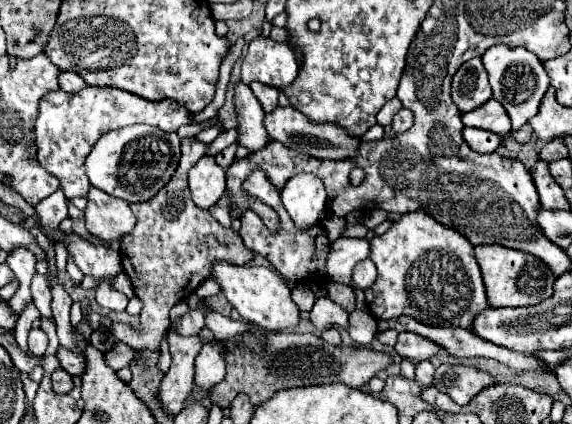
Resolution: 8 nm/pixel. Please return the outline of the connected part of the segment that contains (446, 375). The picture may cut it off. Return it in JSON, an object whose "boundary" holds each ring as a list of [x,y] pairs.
{"boundary":[[[447,364],[435,370],[435,386],[453,398],[457,404],[471,402],[477,392],[495,386],[495,378],[475,366]]]}

